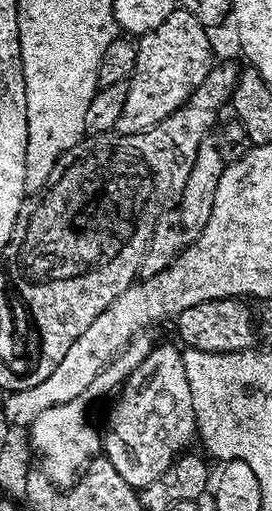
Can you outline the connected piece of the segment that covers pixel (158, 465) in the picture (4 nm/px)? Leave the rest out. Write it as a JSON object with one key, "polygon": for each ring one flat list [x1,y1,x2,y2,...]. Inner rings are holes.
{"polygon":[[170,344,151,347,144,362,124,381,117,396,106,428,104,424,104,456,116,466,128,486,141,490,160,479,164,470,171,468,175,459,196,440,198,419,194,417,194,395,192,386,188,386,182,352]]}

